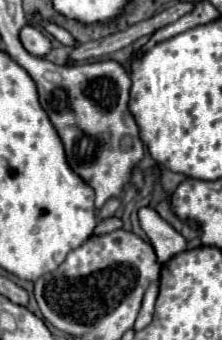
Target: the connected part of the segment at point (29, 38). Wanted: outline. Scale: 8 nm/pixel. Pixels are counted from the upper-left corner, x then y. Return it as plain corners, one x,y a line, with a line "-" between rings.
25,25
23,29
21,29
21,43
23,43
23,47
31,53
31,55
35,55
35,57
43,57
43,55
47,55
49,51
51,51
51,41
39,31
39,29
35,29
35,27
29,27
29,25

